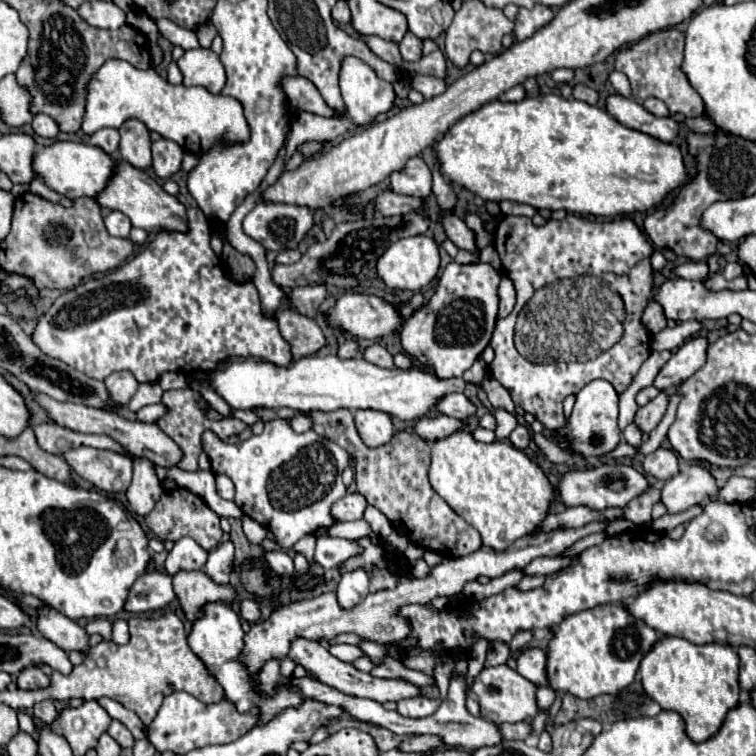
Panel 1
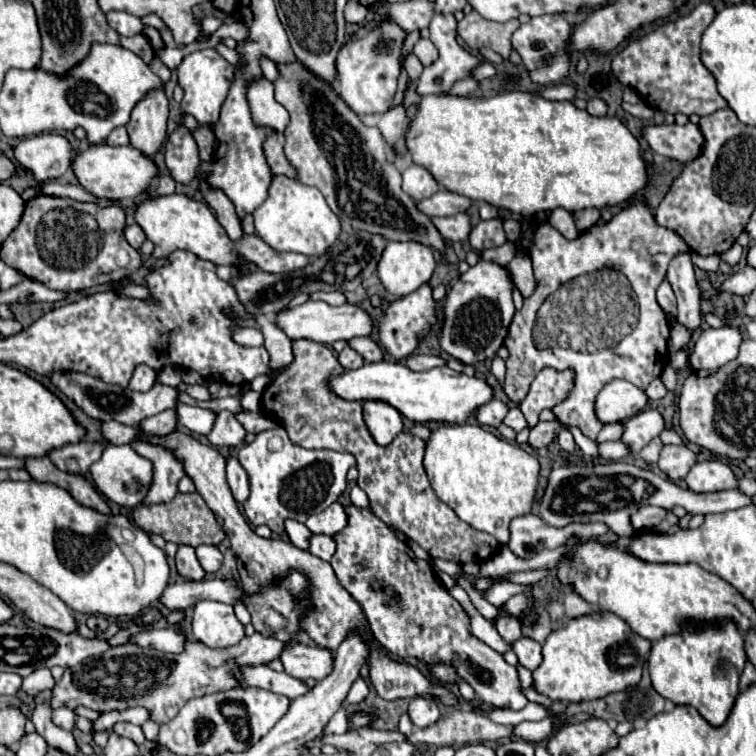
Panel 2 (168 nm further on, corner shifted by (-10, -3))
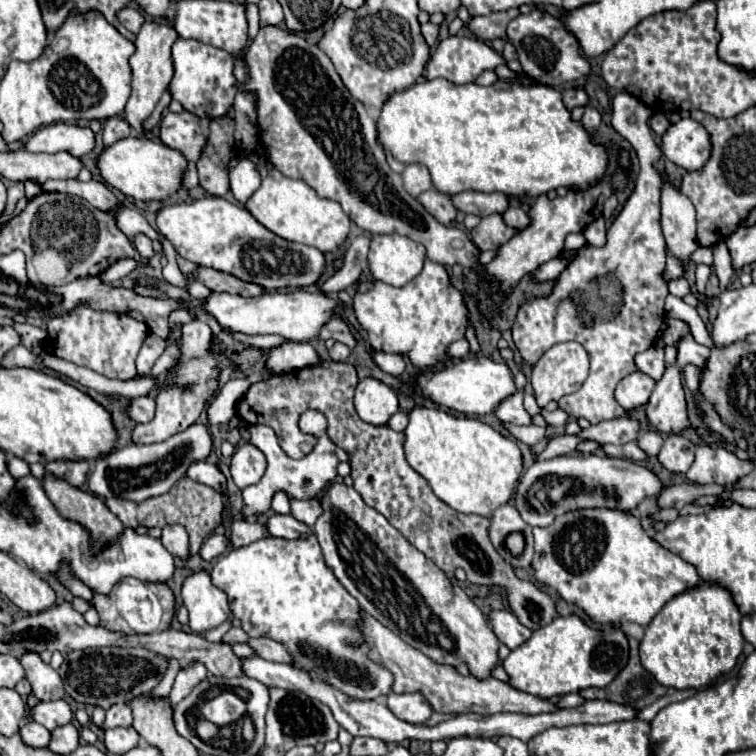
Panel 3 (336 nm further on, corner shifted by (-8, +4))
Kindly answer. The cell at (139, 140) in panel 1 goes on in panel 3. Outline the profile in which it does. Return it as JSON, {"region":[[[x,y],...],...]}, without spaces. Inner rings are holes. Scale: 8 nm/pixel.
{"region":[[[144,22],[142,30],[136,36],[136,52],[130,58],[130,66],[132,66],[132,94],[126,102],[126,110],[124,116],[130,124],[130,128],[134,130],[136,136],[144,136],[144,120],[152,116],[162,92],[168,88],[170,80],[172,80],[172,54],[170,48],[174,44],[174,40],[178,38],[176,30],[172,26],[164,26],[164,24],[156,24],[156,22]]]}

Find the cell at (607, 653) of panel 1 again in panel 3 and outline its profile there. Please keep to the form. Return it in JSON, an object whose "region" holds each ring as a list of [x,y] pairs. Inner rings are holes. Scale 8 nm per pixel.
{"region":[[[570,614],[566,618],[558,616],[548,626],[532,632],[526,646],[512,650],[502,666],[510,676],[510,686],[538,698],[552,698],[584,688],[608,686],[628,664],[628,652],[628,636],[620,626],[594,630],[580,616]]]}

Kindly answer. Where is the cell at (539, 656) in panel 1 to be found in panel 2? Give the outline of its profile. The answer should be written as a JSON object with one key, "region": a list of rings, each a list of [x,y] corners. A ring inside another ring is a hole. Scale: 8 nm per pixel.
{"region":[[[520,637],[518,641],[514,641],[512,651],[516,653],[518,661],[530,671],[534,671],[542,661],[542,645],[530,637]]]}

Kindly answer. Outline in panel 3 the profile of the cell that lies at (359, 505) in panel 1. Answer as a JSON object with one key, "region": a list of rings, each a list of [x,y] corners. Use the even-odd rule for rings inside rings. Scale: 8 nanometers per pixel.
{"region":[[[290,500],[290,506],[292,506],[292,516],[300,522],[306,522],[308,526],[312,526],[322,514],[322,504],[318,500],[310,500],[310,502]]]}

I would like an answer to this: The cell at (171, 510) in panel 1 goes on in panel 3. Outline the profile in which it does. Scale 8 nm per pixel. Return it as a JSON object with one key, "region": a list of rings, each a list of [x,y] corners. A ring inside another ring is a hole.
{"region":[[[188,476],[180,478],[166,494],[148,498],[148,500],[144,500],[140,504],[132,502],[132,500],[108,498],[106,506],[110,506],[110,510],[114,510],[114,514],[118,514],[122,524],[130,526],[130,528],[136,528],[140,524],[150,526],[150,528],[152,526],[164,528],[168,524],[182,524],[190,534],[190,554],[198,554],[202,542],[222,526],[222,510],[224,510],[220,494],[214,488],[204,486],[200,482],[194,482]]]}

